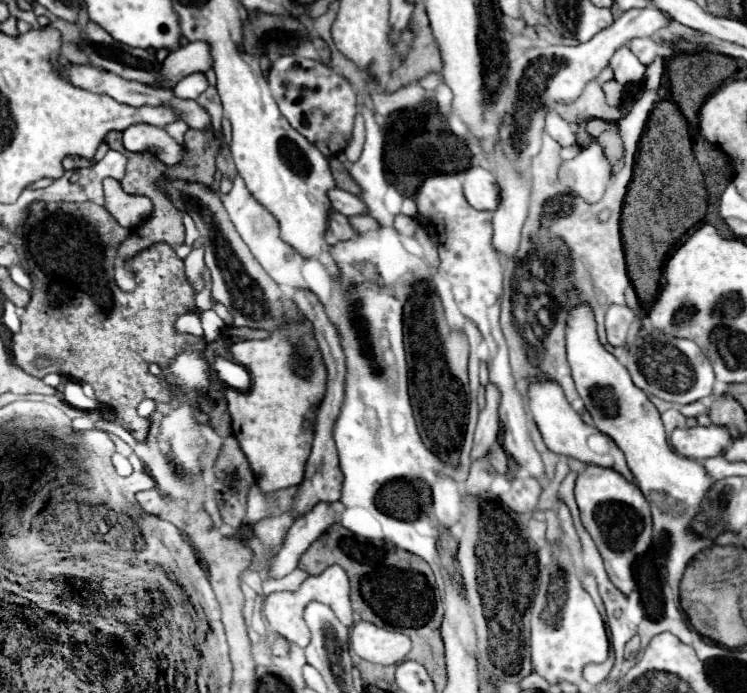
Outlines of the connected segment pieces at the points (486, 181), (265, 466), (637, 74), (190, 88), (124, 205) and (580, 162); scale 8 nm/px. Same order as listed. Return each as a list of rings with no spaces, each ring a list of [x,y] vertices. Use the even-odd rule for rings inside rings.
[[[469,168],[463,180],[463,192],[467,202],[477,210],[493,212],[499,204],[499,188],[495,176],[485,168]]]
[[[283,322],[265,340],[237,342],[229,346],[233,358],[251,372],[251,386],[247,392],[233,388],[225,388],[223,392],[231,414],[233,436],[239,440],[239,446],[249,460],[261,492],[275,492],[303,482],[305,462],[313,444],[313,434],[305,430],[305,418],[309,418],[313,402],[319,404],[325,394],[325,382],[315,376],[315,370],[309,378],[295,374],[295,346],[299,346],[299,338],[289,322]]]
[[[621,46],[613,58],[611,58],[611,68],[615,72],[615,80],[619,84],[635,84],[643,80],[645,66],[639,62],[639,58],[629,50],[629,46]]]
[[[189,74],[181,82],[177,82],[177,86],[173,90],[179,98],[193,98],[195,100],[205,88],[207,88],[205,74]]]
[[[107,178],[103,182],[103,192],[105,192],[105,208],[123,228],[135,228],[153,210],[149,198],[125,194],[121,184],[113,178]]]
[[[593,138],[577,158],[563,162],[559,170],[559,180],[571,190],[571,194],[577,194],[591,204],[601,200],[611,176],[611,162],[597,138]]]

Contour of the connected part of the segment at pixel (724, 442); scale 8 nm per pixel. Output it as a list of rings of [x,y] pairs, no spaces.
[[[695,426],[677,428],[671,434],[671,446],[677,454],[693,460],[703,460],[717,456],[725,446],[729,446],[729,432],[723,426]]]

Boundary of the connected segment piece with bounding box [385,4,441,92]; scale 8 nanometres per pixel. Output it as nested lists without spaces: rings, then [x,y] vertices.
[[[417,4],[411,16],[411,30],[413,30],[413,44],[405,56],[405,62],[391,72],[385,90],[393,92],[405,84],[411,84],[425,74],[441,70],[441,56],[437,42],[429,30],[429,20],[425,14],[423,4]]]

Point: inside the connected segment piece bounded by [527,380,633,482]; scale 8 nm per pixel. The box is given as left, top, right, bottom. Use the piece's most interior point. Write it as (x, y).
(564, 432)

